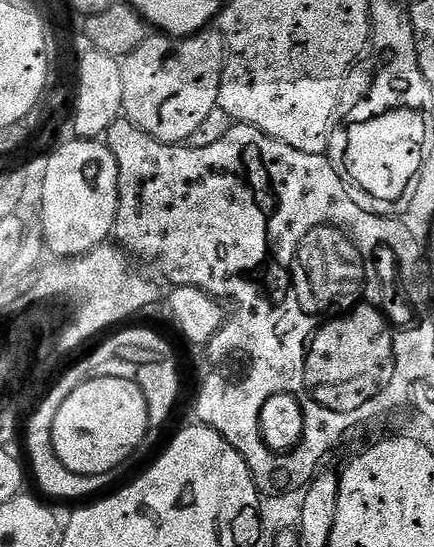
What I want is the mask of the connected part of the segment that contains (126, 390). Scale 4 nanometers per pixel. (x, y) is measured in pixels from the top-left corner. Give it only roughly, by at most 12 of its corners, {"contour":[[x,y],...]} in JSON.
{"contour":[[128,378],[76,386],[52,446],[106,478],[145,442],[148,402]]}

